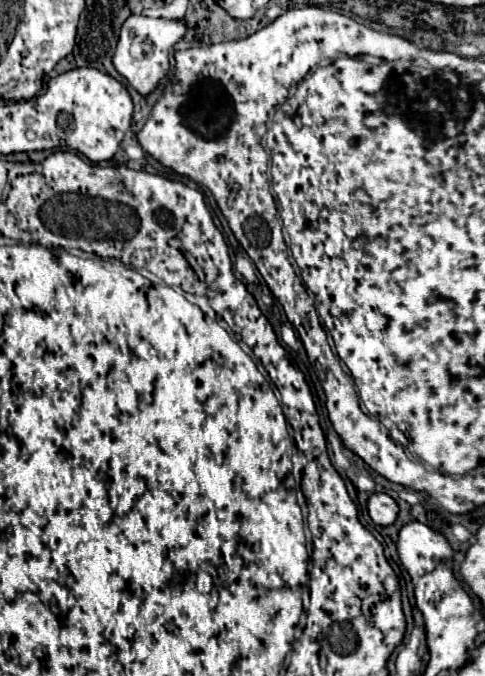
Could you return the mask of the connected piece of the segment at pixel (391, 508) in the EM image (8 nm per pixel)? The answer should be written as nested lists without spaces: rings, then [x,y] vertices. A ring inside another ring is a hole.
[[[372,494],[368,498],[368,514],[374,524],[390,526],[396,520],[398,504],[388,494]]]

